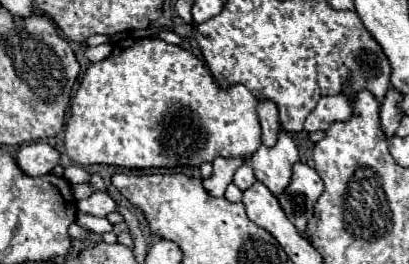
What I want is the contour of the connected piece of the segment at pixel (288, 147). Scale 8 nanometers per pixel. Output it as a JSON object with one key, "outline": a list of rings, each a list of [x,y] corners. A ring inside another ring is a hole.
{"outline":[[[279,131],[277,143],[273,147],[261,145],[247,165],[253,169],[255,177],[267,185],[273,195],[279,195],[291,181],[291,167],[299,159],[297,145],[287,131]]]}

